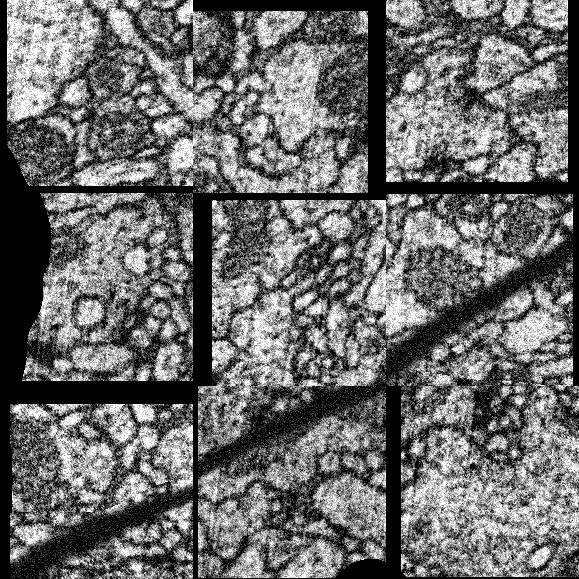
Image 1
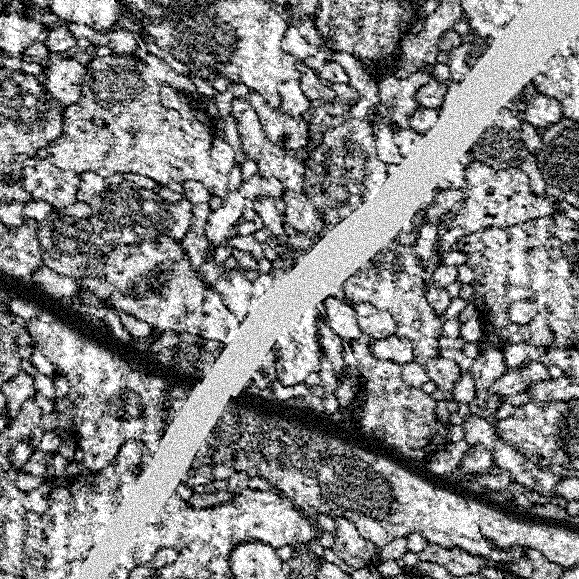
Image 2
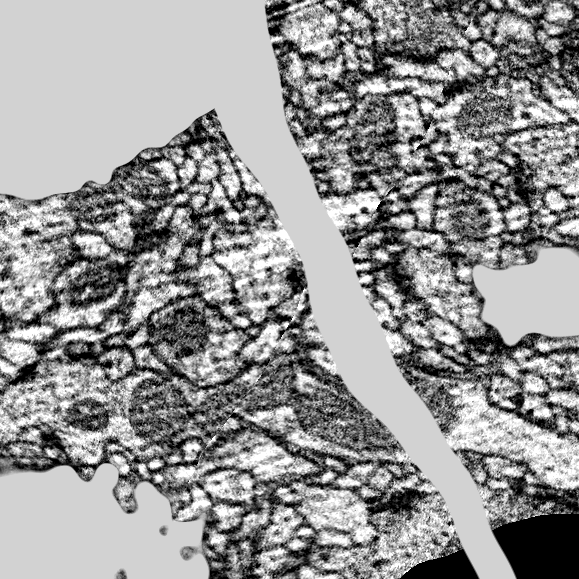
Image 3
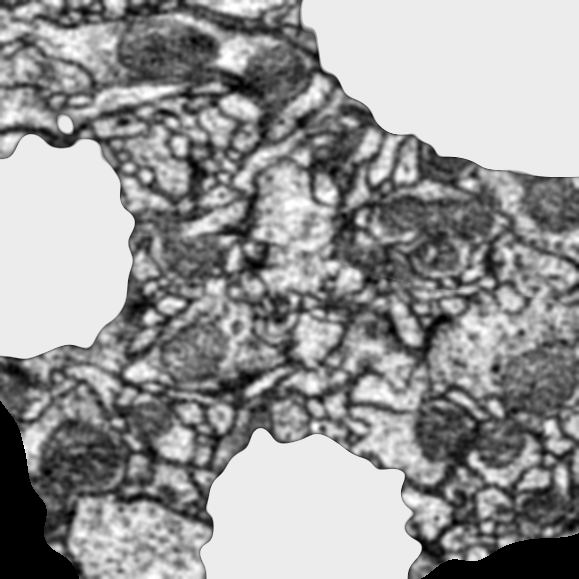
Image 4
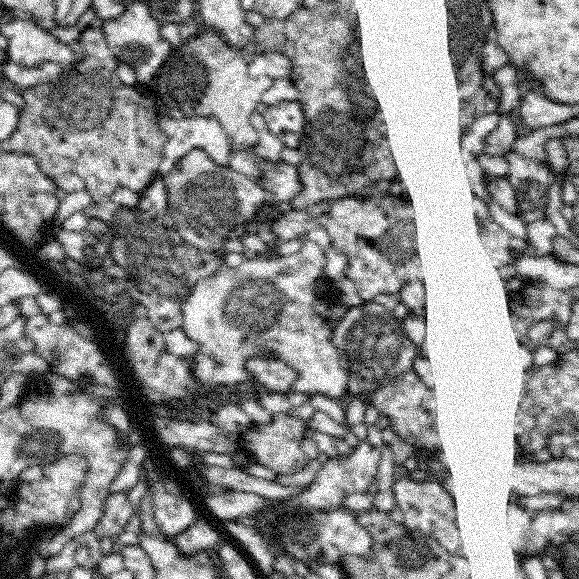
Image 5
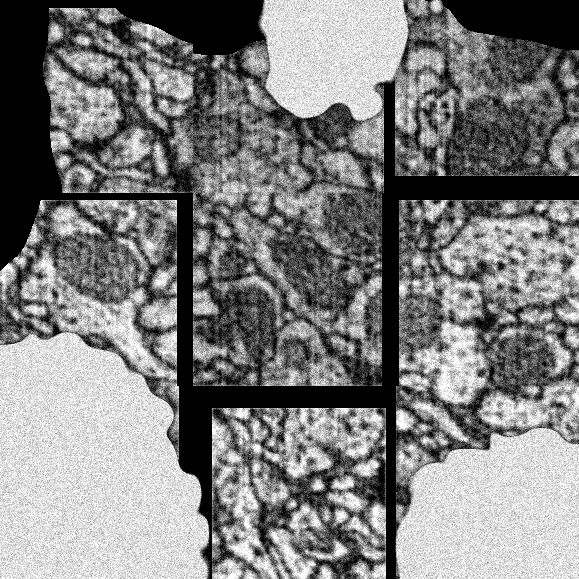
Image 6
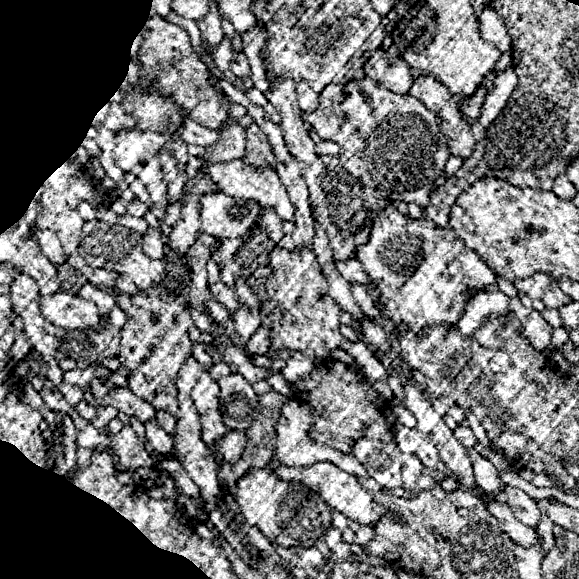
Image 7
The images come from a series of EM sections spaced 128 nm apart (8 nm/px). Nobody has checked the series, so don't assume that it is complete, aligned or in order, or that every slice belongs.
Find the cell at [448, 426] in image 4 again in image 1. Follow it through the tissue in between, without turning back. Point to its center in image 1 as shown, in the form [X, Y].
[317, 86]

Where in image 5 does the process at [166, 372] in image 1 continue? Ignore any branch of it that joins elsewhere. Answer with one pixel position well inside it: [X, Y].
[334, 481]

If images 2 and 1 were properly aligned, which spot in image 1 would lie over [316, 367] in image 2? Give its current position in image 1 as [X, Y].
[325, 347]

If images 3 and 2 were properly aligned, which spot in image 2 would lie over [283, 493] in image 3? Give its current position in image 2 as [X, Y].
[298, 562]

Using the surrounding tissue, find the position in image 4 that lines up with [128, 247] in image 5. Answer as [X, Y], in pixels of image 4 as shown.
[398, 261]

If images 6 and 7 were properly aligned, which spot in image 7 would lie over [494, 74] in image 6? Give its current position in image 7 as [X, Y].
[556, 71]

